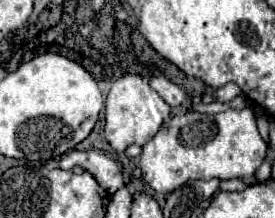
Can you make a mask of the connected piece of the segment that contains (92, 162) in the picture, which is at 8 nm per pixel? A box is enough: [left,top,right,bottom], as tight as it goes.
[60,149,124,195]

